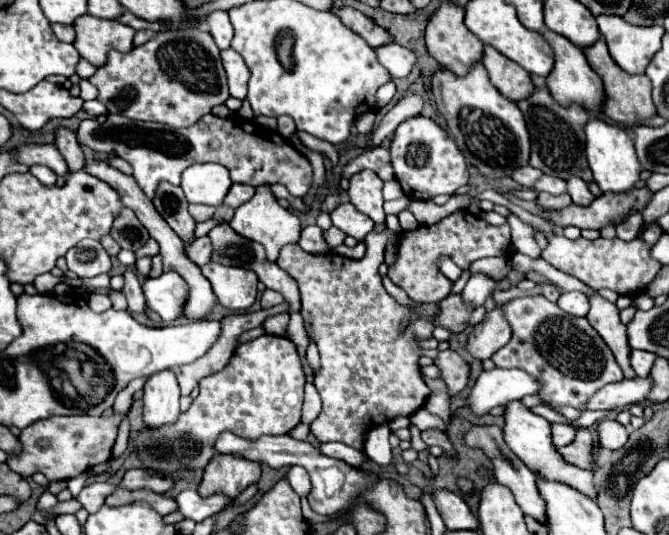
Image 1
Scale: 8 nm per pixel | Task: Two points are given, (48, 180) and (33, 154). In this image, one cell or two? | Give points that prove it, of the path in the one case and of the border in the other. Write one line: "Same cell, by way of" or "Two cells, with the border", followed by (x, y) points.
Two cells, with the border (29, 166), (44, 165), (45, 167), (52, 169), (58, 176)

